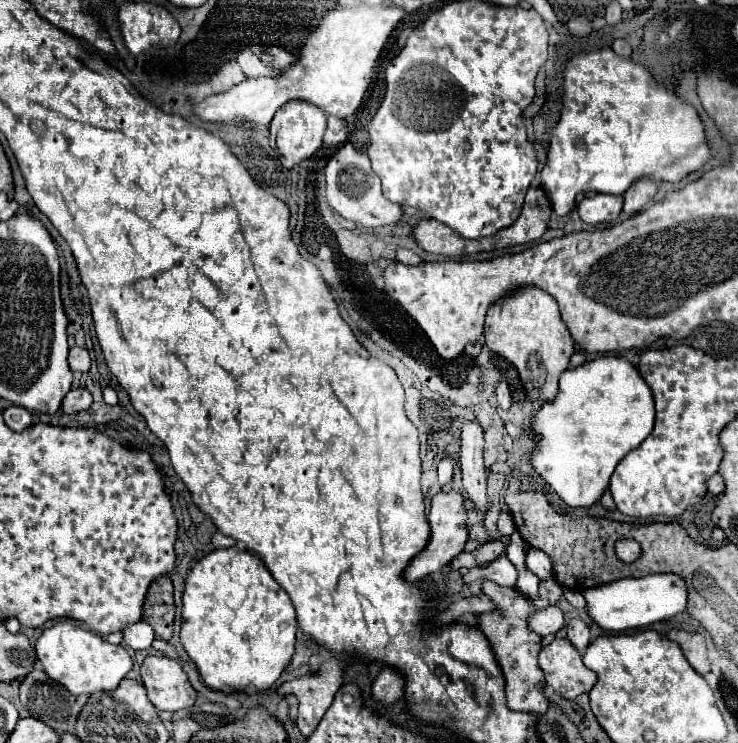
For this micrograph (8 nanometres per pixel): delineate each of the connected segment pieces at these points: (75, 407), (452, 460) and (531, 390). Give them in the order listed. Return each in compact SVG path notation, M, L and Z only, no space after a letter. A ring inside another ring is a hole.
M84 387L80 389L72 389L64 401L62 401L62 411L68 413L68 415L74 415L74 413L80 413L80 411L88 411L92 405L92 393Z
M452 455L444 457L444 459L438 463L438 481L440 481L440 485L446 485L446 483L452 481L454 467L456 467L456 457L452 457Z
M524 287L516 295L494 303L486 315L484 339L486 339L486 347L490 351L502 355L504 359L508 359L516 367L518 377L524 385L524 391L532 403L548 403L556 397L558 377L560 377L560 373L564 373L568 369L570 357L574 353L574 341L572 341L572 337L560 317L558 303L548 293L544 293L542 289L536 289L536 287Z

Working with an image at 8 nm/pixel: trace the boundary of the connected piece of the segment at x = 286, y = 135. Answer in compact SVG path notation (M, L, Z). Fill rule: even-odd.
M288 101L278 109L274 121L270 123L270 145L274 147L280 163L286 169L290 169L300 161L310 159L320 149L324 131L326 131L326 113L320 107L304 101Z

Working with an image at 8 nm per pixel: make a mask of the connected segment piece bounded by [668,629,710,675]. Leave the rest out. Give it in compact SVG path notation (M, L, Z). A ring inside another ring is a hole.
M672 629L668 631L668 639L676 641L682 649L684 655L688 659L688 663L700 673L706 675L710 671L710 663L706 659L706 645L704 645L704 637L696 631L682 631L682 629Z

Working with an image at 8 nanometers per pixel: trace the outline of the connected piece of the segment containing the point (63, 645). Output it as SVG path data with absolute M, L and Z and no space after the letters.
M62 621L42 631L36 641L36 655L44 665L44 671L54 681L62 683L72 695L92 695L98 691L112 691L130 673L134 661L124 645L112 645L104 637L86 631L82 627L72 627L72 623Z

